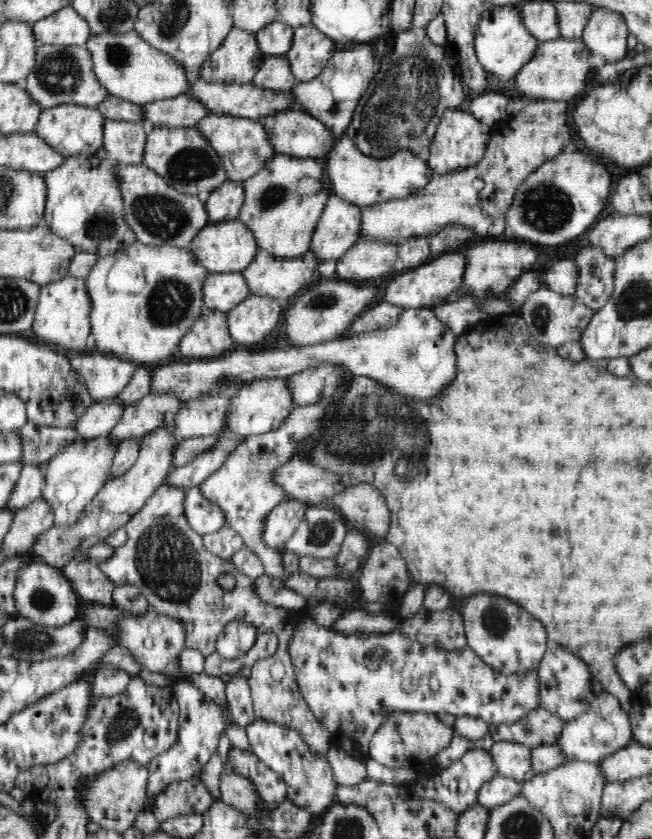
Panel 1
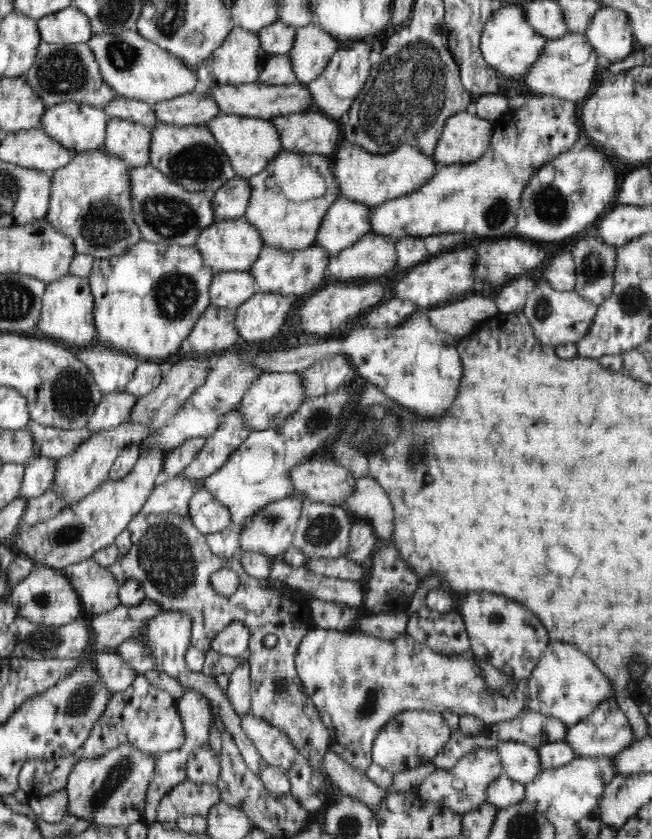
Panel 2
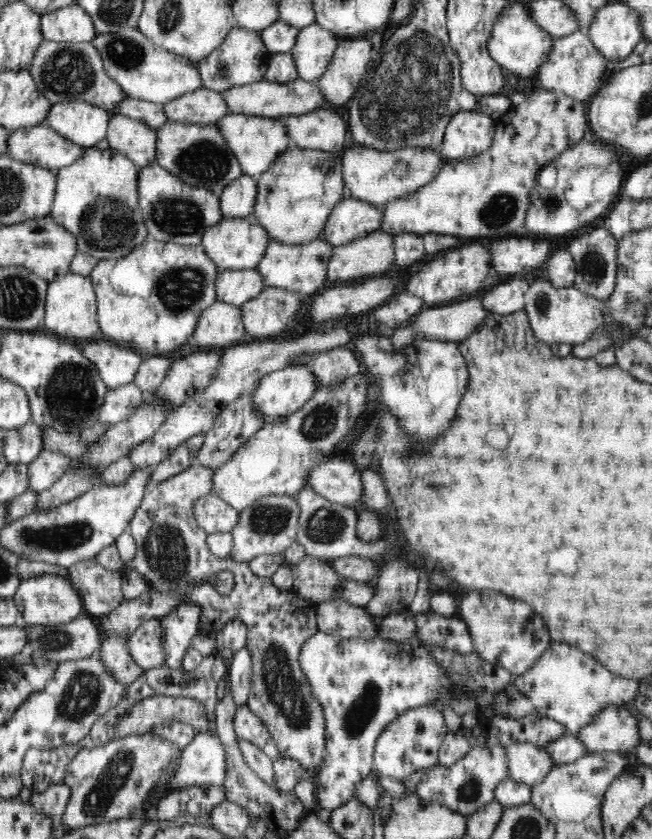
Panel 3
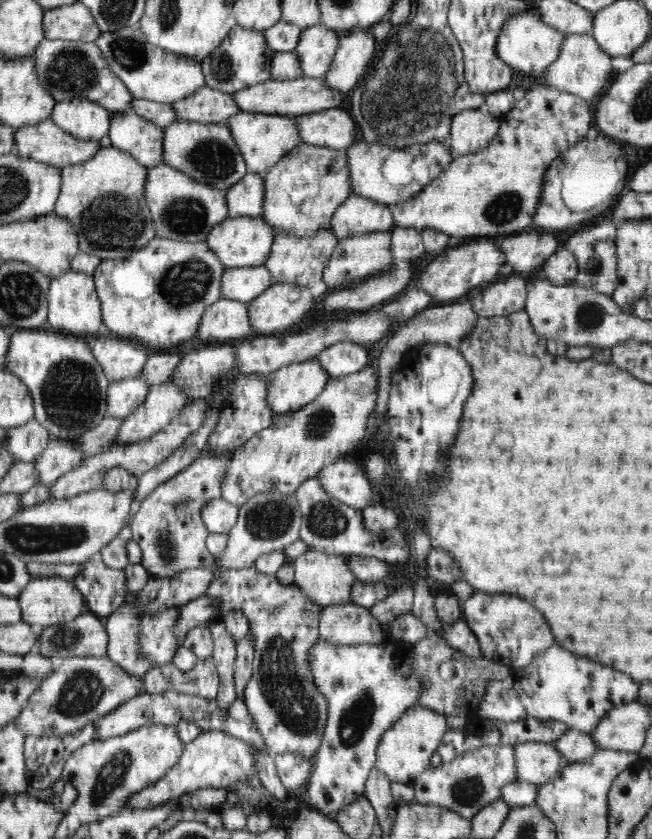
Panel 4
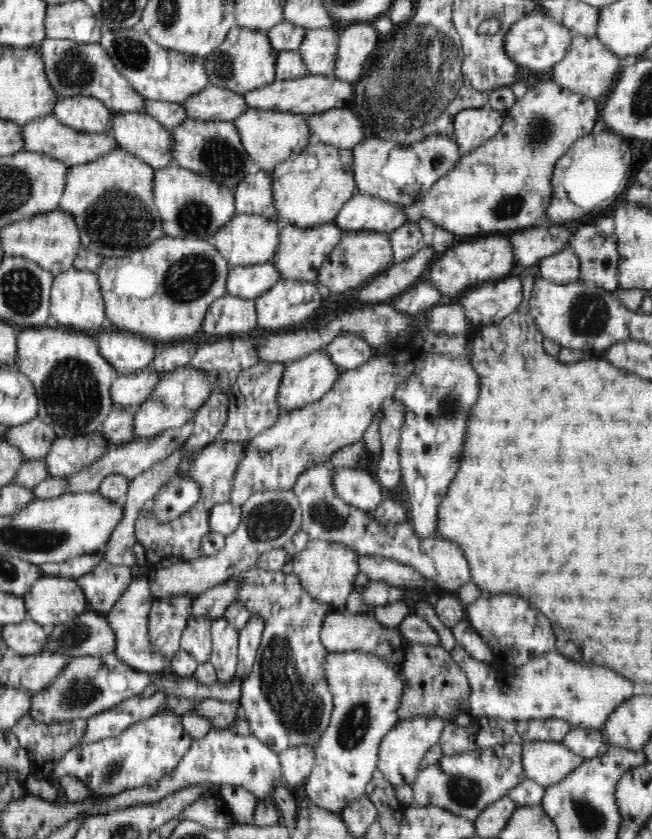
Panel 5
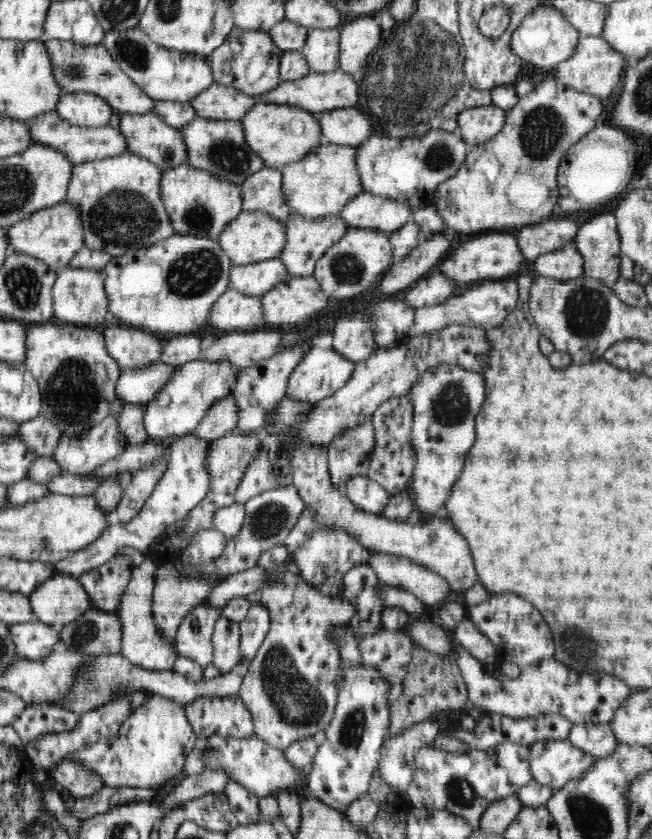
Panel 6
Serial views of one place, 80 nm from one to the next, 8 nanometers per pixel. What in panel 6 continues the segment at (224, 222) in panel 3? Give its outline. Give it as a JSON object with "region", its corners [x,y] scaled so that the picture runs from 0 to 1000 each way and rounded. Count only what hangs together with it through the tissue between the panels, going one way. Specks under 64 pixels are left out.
{"region":[[[405,251],[371,253],[345,269],[333,286],[356,316],[374,317],[429,305],[436,298],[437,271],[434,265]]]}

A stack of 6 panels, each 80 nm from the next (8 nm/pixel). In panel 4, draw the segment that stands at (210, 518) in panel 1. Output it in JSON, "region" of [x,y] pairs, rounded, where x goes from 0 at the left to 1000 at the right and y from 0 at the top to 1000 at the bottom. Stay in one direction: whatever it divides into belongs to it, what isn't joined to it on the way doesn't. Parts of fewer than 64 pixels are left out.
{"region":[[[340,592],[322,596],[308,608],[308,620],[325,636],[350,639],[360,629],[365,617],[367,605]]]}

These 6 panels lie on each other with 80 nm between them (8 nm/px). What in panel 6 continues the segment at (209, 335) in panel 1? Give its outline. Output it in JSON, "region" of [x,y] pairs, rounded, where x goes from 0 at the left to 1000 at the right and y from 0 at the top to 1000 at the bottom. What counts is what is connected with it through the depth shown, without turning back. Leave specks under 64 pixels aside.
{"region":[[[356,342],[344,347],[327,364],[322,386],[331,393],[387,395],[406,385],[399,354],[374,352]]]}

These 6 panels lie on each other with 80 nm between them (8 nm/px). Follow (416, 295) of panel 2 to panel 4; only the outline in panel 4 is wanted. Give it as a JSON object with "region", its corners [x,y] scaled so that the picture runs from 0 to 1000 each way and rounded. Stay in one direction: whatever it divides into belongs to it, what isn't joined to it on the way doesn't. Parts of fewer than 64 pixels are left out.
{"region":[[[759,285],[713,291],[702,296],[687,296],[673,299],[669,309],[653,317],[653,322],[641,331],[640,342],[663,352],[666,359],[696,358],[733,341],[742,342],[748,336],[768,333],[770,317],[773,317],[773,304],[768,303],[767,292],[761,292]]]}

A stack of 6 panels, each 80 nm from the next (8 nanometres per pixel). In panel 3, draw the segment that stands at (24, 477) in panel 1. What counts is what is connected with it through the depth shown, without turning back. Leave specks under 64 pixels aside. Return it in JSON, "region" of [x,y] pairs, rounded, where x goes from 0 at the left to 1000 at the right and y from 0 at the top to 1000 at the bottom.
{"region":[[[77,535],[66,538],[43,554],[43,583],[61,589],[74,584],[95,566],[110,546]]]}

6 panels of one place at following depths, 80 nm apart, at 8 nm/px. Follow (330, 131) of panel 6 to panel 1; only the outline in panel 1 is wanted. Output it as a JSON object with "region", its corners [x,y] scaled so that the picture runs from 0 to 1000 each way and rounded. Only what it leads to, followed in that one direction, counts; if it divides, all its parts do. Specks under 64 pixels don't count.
{"region":[[[463,131],[414,136],[397,143],[423,182],[492,191],[515,168],[505,162],[503,151]]]}

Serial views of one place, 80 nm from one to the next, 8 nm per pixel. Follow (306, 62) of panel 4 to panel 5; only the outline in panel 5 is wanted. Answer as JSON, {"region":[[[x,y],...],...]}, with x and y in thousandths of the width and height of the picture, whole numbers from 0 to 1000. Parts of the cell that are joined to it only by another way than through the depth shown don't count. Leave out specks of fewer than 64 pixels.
{"region":[[[479,33],[468,39],[456,60],[468,85],[479,91],[508,91],[520,55],[520,35]]]}

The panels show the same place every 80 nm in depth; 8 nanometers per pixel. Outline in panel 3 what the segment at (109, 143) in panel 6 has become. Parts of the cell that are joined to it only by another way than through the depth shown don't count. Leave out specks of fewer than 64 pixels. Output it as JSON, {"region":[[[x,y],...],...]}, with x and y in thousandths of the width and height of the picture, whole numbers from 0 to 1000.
{"region":[[[67,147],[12,159],[8,184],[31,194],[87,205],[129,186],[135,176],[103,169]]]}

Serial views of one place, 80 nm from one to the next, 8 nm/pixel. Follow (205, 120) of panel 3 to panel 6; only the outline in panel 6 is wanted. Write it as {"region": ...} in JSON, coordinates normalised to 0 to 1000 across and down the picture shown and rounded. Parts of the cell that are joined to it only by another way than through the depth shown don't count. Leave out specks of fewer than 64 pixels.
{"region":[[[331,98],[291,122],[301,138],[336,144],[368,144],[394,123],[387,114]]]}

